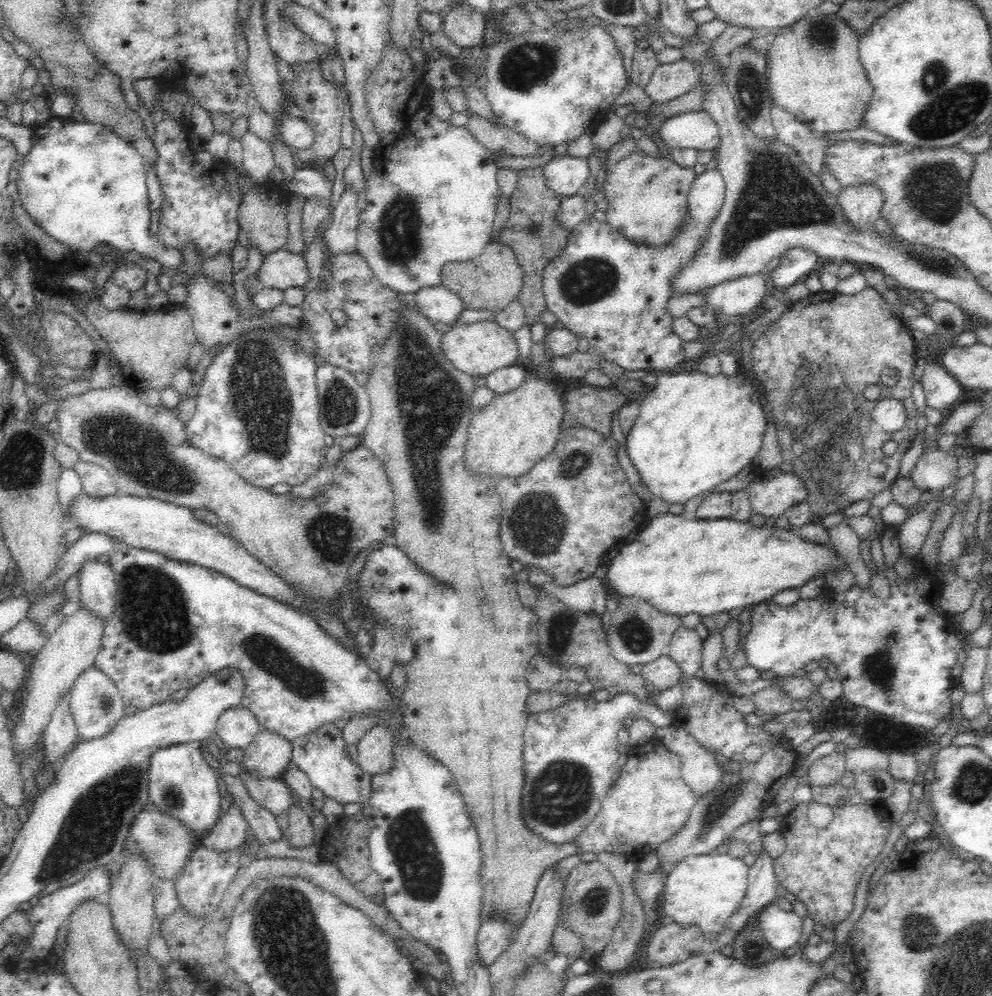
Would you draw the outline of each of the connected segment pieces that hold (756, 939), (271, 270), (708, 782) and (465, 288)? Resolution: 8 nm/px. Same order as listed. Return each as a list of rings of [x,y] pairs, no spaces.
[[[749,923],[736,935],[734,958],[746,965],[763,965],[772,959],[778,958],[781,952],[766,943],[762,931],[756,924]]]
[[[282,248],[264,255],[258,280],[264,288],[286,291],[304,287],[310,280],[310,273],[302,254],[293,254]]]
[[[676,723],[669,727],[656,728],[654,736],[664,743],[670,752],[679,754],[682,759],[683,780],[700,797],[711,792],[719,784],[723,774],[711,752],[694,741],[684,727]]]
[[[490,241],[476,258],[467,261],[448,261],[441,271],[441,285],[455,292],[462,300],[465,310],[504,311],[514,300],[519,299],[523,288],[524,272],[510,246],[500,241]]]

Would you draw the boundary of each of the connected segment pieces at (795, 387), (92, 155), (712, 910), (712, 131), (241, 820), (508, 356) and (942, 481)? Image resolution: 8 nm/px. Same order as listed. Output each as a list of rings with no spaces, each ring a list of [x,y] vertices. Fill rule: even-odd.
[[[870,287],[852,296],[839,294],[836,290],[811,294],[807,299],[791,303],[788,312],[769,326],[753,344],[753,372],[767,390],[766,398],[782,450],[782,460],[793,464],[793,473],[805,484],[808,493],[806,501],[810,505],[813,520],[840,512],[859,500],[874,498],[885,488],[890,488],[897,479],[900,459],[910,448],[916,434],[919,434],[916,428],[917,411],[912,399],[912,370],[916,364],[918,346],[908,332],[908,325],[892,314],[884,298]],[[884,368],[896,368],[900,372],[900,382],[893,389],[888,390],[882,384],[880,372]],[[871,384],[882,388],[880,398],[889,396],[904,404],[908,416],[900,430],[886,433],[873,424],[871,413],[877,402],[869,402],[864,397],[864,389]],[[886,440],[898,442],[897,451],[892,456],[882,453],[882,444]],[[874,460],[886,466],[881,476],[870,474],[868,466]]]
[[[54,117],[33,128],[32,146],[24,156],[16,181],[21,205],[48,235],[67,247],[70,257],[80,252],[95,252],[102,245],[110,245],[122,253],[137,252],[155,260],[161,267],[178,271],[182,267],[182,253],[166,246],[156,234],[150,233],[150,199],[146,187],[146,169],[138,151],[107,126],[76,117]]]
[[[708,853],[705,855],[688,855],[681,860],[666,876],[666,883],[662,896],[664,900],[659,903],[663,916],[669,916],[680,927],[698,926],[706,938],[706,944],[713,945],[719,934],[725,929],[727,920],[738,910],[748,890],[748,870],[743,859],[736,859],[726,854]]]
[[[705,110],[683,112],[666,118],[657,132],[668,150],[672,151],[686,148],[714,151],[721,141],[716,121]]]
[[[234,805],[226,812],[226,816],[220,820],[210,832],[200,837],[200,844],[206,849],[212,849],[218,853],[233,851],[243,845],[248,824],[243,813]]]
[[[490,320],[478,324],[462,324],[453,329],[442,336],[441,352],[460,372],[473,378],[485,377],[496,369],[516,365],[519,353],[512,331],[505,330]]]
[[[938,448],[934,450],[934,452],[922,453],[912,470],[909,472],[908,477],[914,481],[914,485],[916,485],[921,491],[937,493],[948,487],[952,482],[955,482],[957,476],[957,458],[952,451],[944,452]]]

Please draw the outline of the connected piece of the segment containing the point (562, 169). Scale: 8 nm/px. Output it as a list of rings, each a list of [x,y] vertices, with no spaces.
[[[567,154],[550,159],[543,171],[547,185],[561,197],[581,193],[590,176],[587,158]]]

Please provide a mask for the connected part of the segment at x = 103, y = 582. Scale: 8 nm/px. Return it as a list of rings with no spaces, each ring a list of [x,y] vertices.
[[[86,561],[78,574],[81,606],[98,615],[105,624],[115,613],[117,586],[110,563]]]

